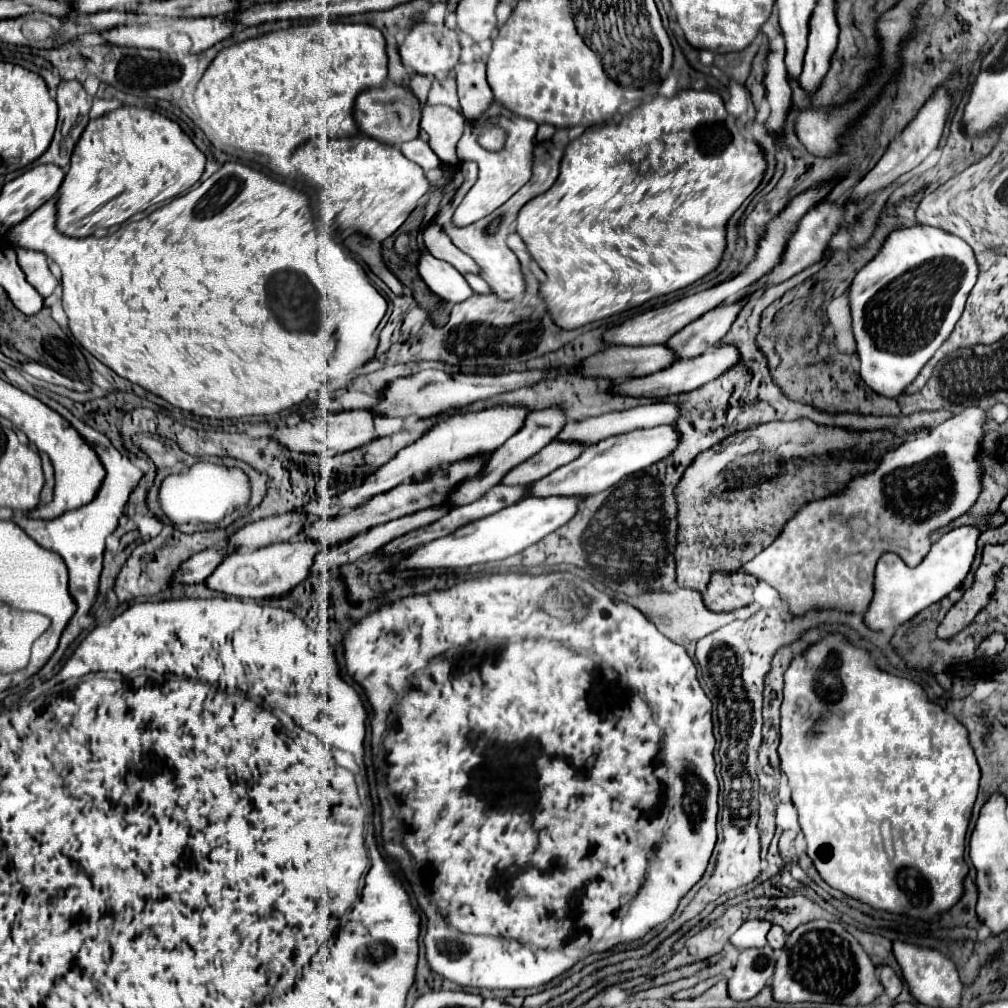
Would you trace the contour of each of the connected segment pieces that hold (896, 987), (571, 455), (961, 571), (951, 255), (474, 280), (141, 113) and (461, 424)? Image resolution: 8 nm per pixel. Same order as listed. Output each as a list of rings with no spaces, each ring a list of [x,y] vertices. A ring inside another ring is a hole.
[[[882,964],[880,966],[880,982],[886,986],[886,998],[888,1000],[896,1000],[896,996],[900,994],[900,990],[902,990],[902,980],[896,976],[896,972],[890,968],[890,966],[886,966],[886,964]]]
[[[550,442],[548,446],[544,446],[538,454],[534,454],[534,458],[522,462],[520,466],[512,468],[504,478],[502,484],[506,486],[526,486],[530,482],[536,482],[544,476],[548,476],[550,472],[554,472],[556,468],[572,462],[574,458],[578,458],[578,452],[582,454],[582,450],[578,450],[578,446],[566,446],[566,442]]]
[[[960,526],[950,532],[946,532],[940,540],[936,540],[926,554],[926,558],[916,566],[908,568],[902,558],[894,552],[882,554],[876,566],[876,594],[874,602],[870,604],[868,612],[864,614],[866,624],[874,630],[886,630],[894,628],[912,616],[916,616],[926,606],[940,602],[944,596],[948,596],[952,590],[956,590],[966,574],[970,572],[970,566],[976,556],[976,542],[980,538],[982,530],[978,526]]]
[[[922,224],[898,228],[888,234],[880,252],[856,274],[850,288],[852,332],[856,338],[856,352],[860,356],[860,376],[876,394],[896,398],[916,380],[924,364],[948,340],[960,320],[976,278],[978,262],[974,250],[962,238]]]
[[[464,274],[464,278],[472,286],[474,292],[478,292],[478,294],[490,294],[490,288],[486,286],[486,282],[482,282],[482,278],[478,278],[476,274]]]
[[[116,108],[90,120],[72,152],[70,170],[58,190],[56,230],[84,238],[96,228],[122,224],[150,206],[184,194],[200,180],[204,164],[206,156],[170,118],[150,108]]]
[[[498,406],[498,408],[490,408],[490,410],[482,410],[482,412],[466,412],[466,414],[450,416],[446,420],[438,422],[430,432],[426,432],[420,438],[420,442],[414,442],[406,450],[400,450],[396,454],[396,458],[392,458],[386,466],[382,466],[382,470],[376,470],[374,474],[370,474],[360,486],[346,490],[342,494],[342,502],[332,502],[332,508],[334,508],[332,514],[324,516],[324,510],[320,514],[318,512],[314,512],[314,514],[320,518],[332,518],[348,508],[352,510],[356,506],[362,506],[376,494],[384,494],[398,484],[408,482],[414,474],[422,474],[422,470],[430,470],[430,466],[450,466],[458,460],[466,460],[472,456],[490,456],[510,436],[514,436],[514,432],[518,432],[522,428],[526,414],[528,414],[528,410],[524,410],[524,408]]]

